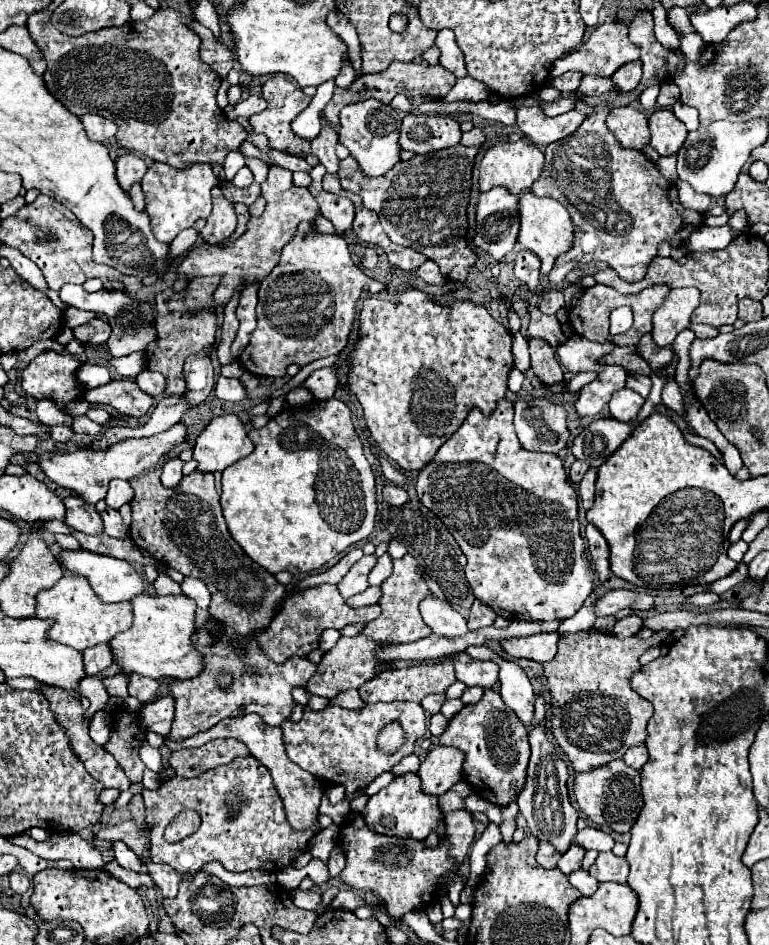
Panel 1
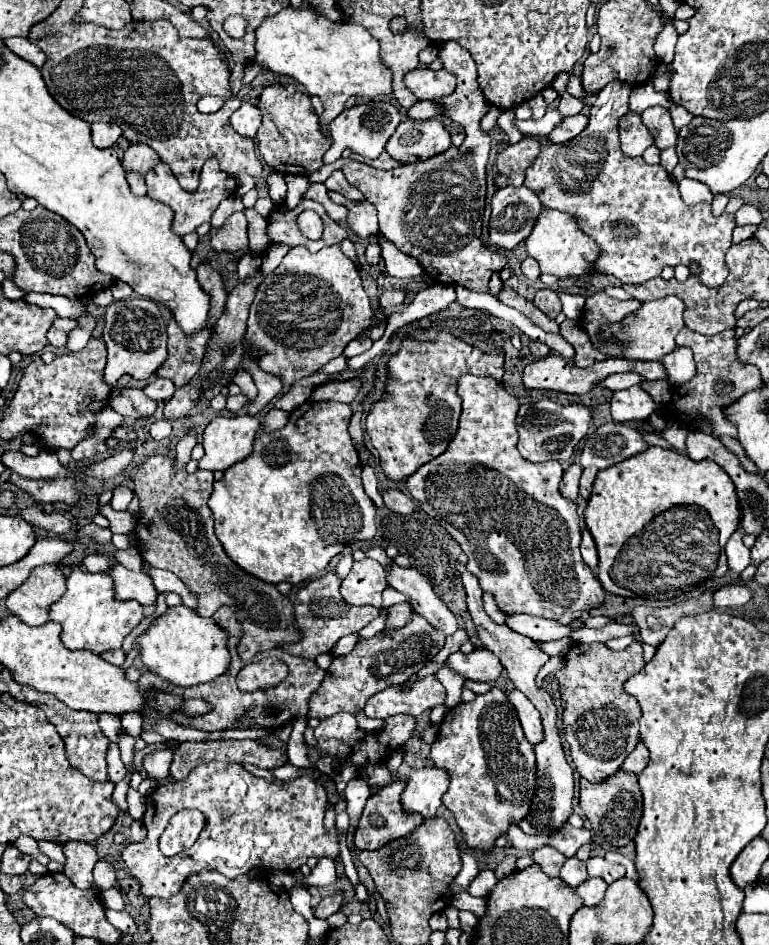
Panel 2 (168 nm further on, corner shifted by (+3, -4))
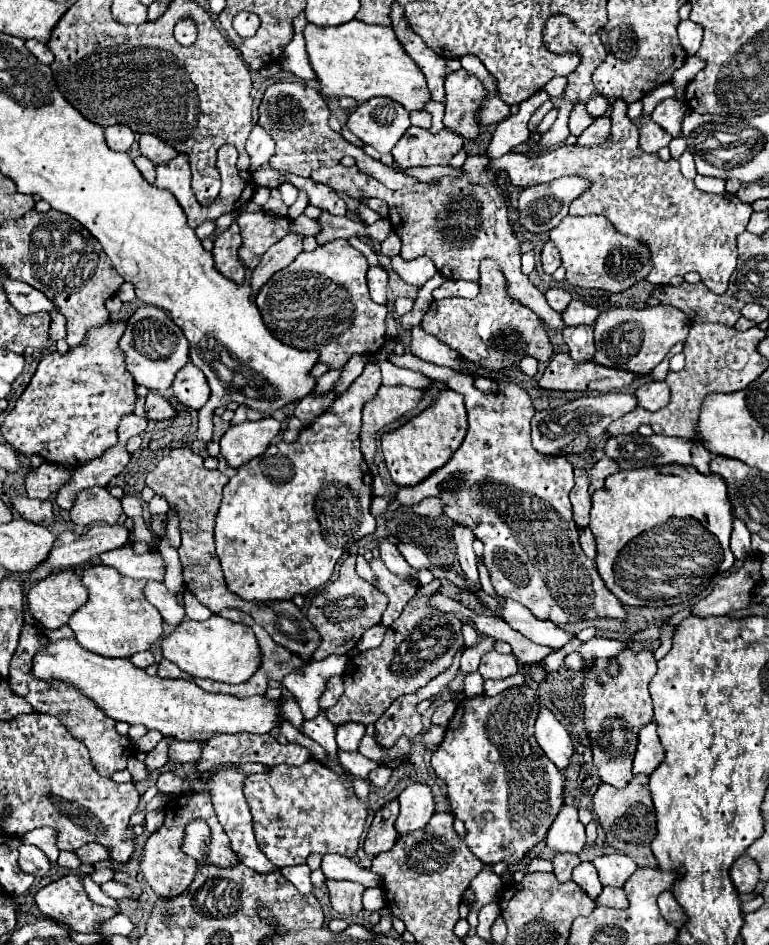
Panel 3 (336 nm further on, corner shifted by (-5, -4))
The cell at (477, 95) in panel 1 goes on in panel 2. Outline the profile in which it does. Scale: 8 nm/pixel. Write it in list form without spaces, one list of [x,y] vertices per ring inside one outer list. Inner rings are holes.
[[[418,101],[408,109],[410,119],[432,119],[432,117],[442,117],[442,111],[438,111],[438,105],[434,101]]]

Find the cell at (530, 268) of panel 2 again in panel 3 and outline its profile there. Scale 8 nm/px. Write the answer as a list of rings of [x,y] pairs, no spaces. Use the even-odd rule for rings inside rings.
[[[548,241],[542,249],[542,269],[544,269],[544,273],[552,275],[558,267],[560,267],[560,255],[558,255],[556,247]]]

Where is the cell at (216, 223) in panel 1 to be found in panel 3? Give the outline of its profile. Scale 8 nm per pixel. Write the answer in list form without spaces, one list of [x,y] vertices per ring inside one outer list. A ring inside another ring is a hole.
[[[242,213],[238,217],[242,245],[238,249],[240,261],[254,269],[262,255],[290,231],[290,219],[274,217],[268,213]]]

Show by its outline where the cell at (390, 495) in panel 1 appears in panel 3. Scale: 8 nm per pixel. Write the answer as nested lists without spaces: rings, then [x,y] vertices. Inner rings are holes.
[[[430,497],[430,499],[424,499],[416,505],[412,505],[412,511],[416,515],[424,515],[424,517],[438,517],[438,515],[442,515],[442,503],[436,497]]]

